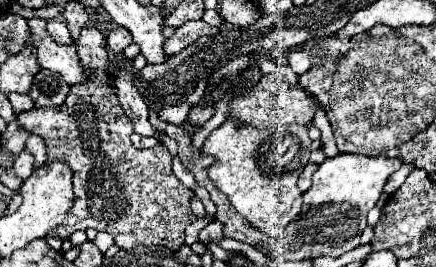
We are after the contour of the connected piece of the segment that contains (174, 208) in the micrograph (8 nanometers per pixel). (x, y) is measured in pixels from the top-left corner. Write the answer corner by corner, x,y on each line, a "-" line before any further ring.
85,27
81,31
77,55
83,67
95,71
95,79
75,85
61,107
31,109
17,113
21,129
39,135
47,143
47,165
65,161
73,169
75,201
55,235
69,239
77,229
89,227
111,233
121,249
139,245
165,245
177,251
185,243
185,229
197,217
189,209
191,191
171,171
171,155
165,145
135,149
129,135
131,119
119,109
117,93
107,85
107,39
103,29

